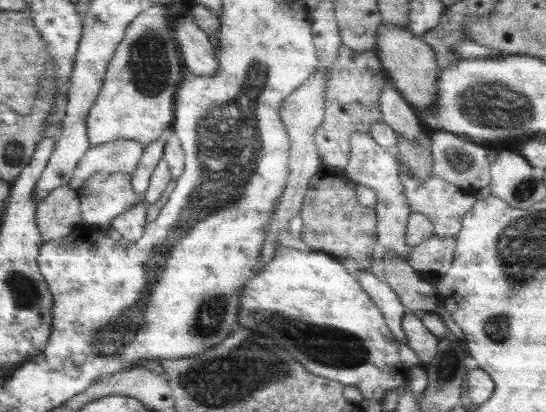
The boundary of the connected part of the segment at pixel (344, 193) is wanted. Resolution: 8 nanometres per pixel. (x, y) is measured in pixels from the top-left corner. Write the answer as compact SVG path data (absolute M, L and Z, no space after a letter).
M321 164L299 212L303 224L301 239L314 251L330 254L337 259L349 256L354 258L359 269L368 269L373 262L371 254L374 254L374 247L378 243L376 213L374 209L361 204L355 186L346 182L346 179L344 171Z

